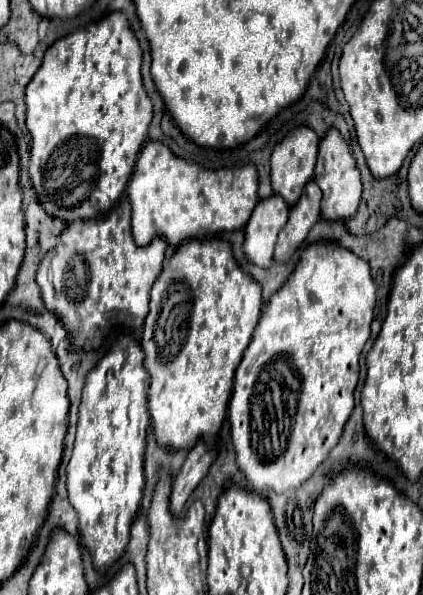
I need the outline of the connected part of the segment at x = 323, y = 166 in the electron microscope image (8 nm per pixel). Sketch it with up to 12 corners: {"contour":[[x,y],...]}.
{"contour":[[336,127],[318,147],[314,179],[322,217],[348,219],[362,195],[360,171]]}

